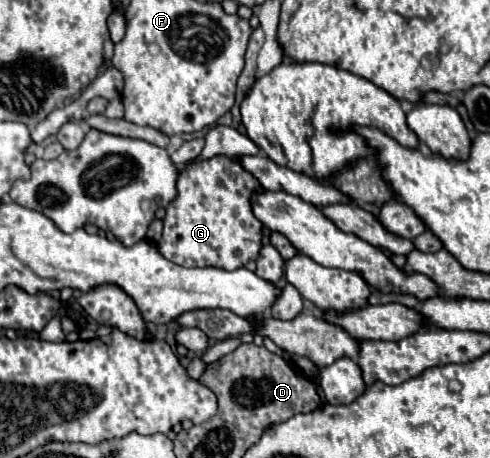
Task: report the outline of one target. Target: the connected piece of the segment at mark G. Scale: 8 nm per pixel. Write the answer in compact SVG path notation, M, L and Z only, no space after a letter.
M218 154L208 160L188 162L180 170L178 178L178 196L168 204L164 216L162 238L156 242L156 248L162 256L180 266L216 266L216 268L242 268L250 260L256 260L262 248L262 228L264 224L252 214L252 194L262 192L260 182L246 172L238 158Z

